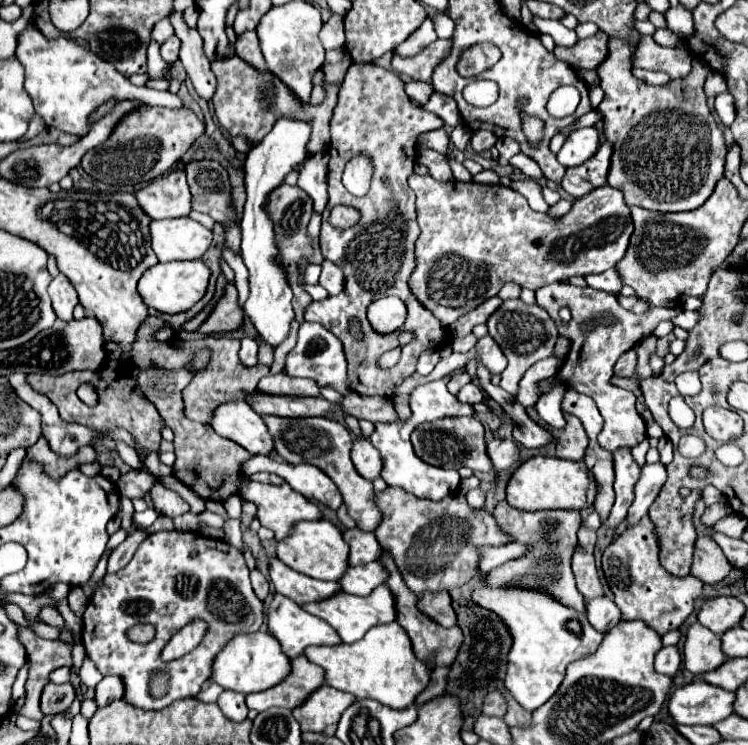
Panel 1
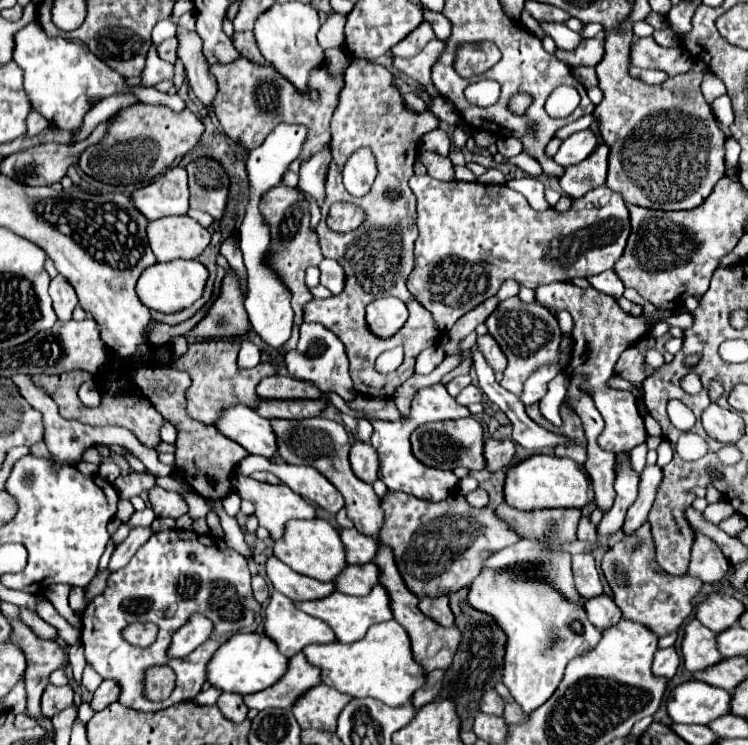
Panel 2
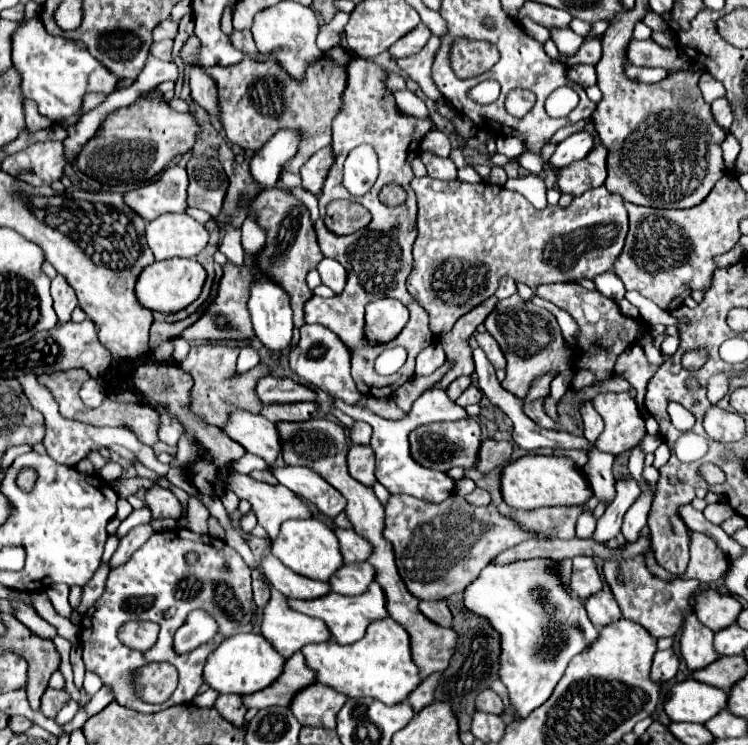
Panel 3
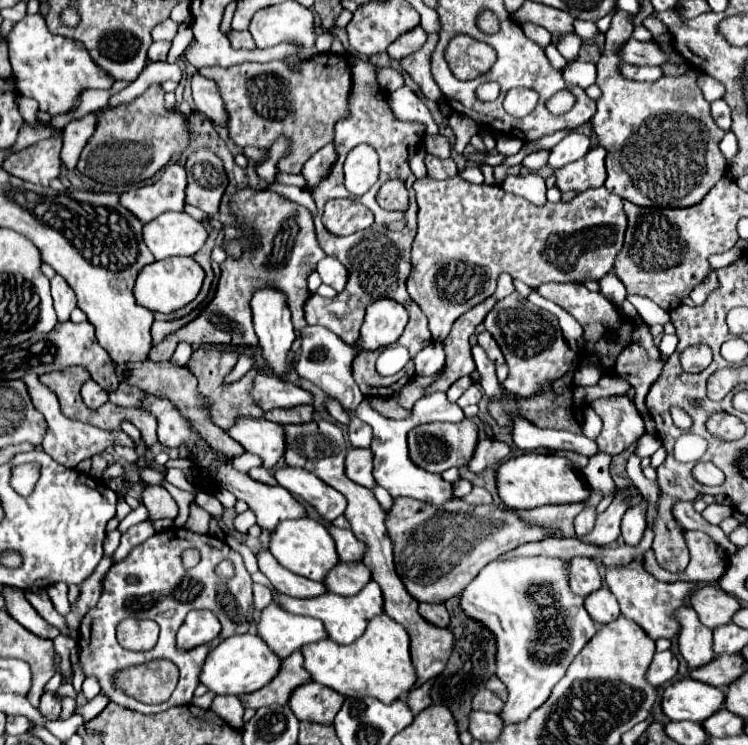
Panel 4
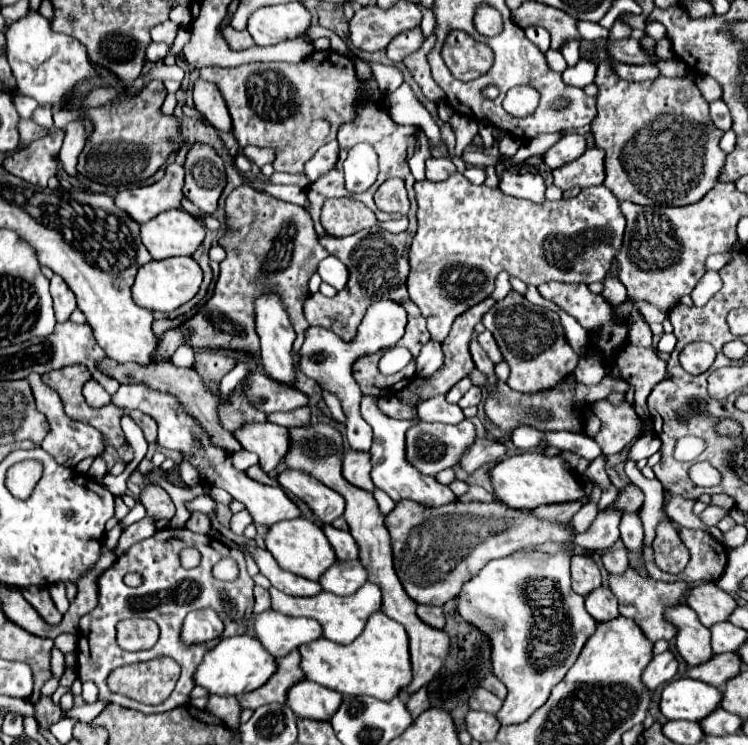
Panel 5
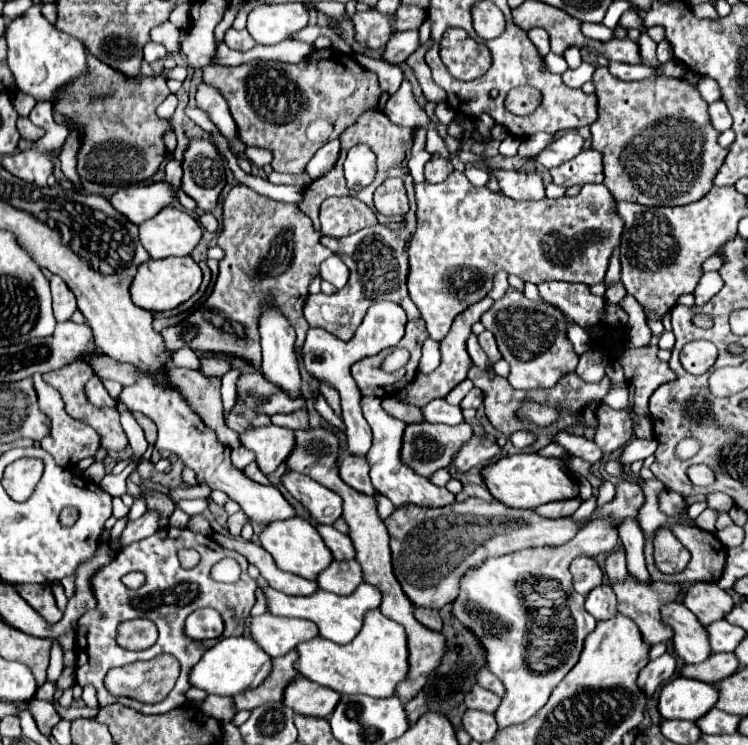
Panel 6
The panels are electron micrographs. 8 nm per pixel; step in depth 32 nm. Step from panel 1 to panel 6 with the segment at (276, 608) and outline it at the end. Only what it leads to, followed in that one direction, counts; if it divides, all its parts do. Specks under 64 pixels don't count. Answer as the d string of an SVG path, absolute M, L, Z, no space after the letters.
M264 612L262 616L252 618L250 634L264 652L276 658L294 650L300 642L316 638L320 632L314 622L304 618L286 618Z

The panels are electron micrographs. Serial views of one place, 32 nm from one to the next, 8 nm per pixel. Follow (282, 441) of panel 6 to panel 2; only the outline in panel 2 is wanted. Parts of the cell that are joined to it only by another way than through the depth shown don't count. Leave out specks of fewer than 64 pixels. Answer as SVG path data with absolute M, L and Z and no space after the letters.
M244 404L224 408L214 426L220 434L244 446L250 454L266 458L276 454L276 436L272 434L270 422Z

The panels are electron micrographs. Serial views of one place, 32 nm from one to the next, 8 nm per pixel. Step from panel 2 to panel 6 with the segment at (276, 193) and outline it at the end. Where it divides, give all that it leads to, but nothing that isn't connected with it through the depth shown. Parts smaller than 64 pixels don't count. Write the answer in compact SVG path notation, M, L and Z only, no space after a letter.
M240 184L240 186L234 186L224 200L224 228L222 228L222 234L218 236L218 246L226 252L226 256L220 260L220 274L214 284L214 292L184 322L162 330L166 350L174 354L178 348L190 346L196 352L208 352L208 350L226 352L226 354L236 354L258 368L260 336L256 330L256 318L260 316L258 304L264 298L272 298L274 302L280 302L280 310L288 314L296 330L295 349L302 346L306 338L306 330L310 328L306 318L302 316L302 306L308 298L308 284L318 274L320 262L332 254L326 250L326 246L320 244L320 234L312 228L312 220L296 204L286 204L286 202L272 200L268 196L260 196L252 188Z

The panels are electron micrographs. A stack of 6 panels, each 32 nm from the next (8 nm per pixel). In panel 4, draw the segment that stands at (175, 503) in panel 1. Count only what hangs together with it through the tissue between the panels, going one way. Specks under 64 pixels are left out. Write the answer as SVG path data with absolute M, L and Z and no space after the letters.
M148 486L142 494L142 504L148 508L152 520L163 518L172 518L174 520L178 516L176 500L162 486Z

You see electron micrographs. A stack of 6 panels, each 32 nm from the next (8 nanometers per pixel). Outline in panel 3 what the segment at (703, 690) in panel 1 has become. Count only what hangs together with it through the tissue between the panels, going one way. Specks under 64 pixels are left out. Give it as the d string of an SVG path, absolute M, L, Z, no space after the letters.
M690 678L668 690L664 710L672 722L704 724L726 710L726 704L728 692Z

